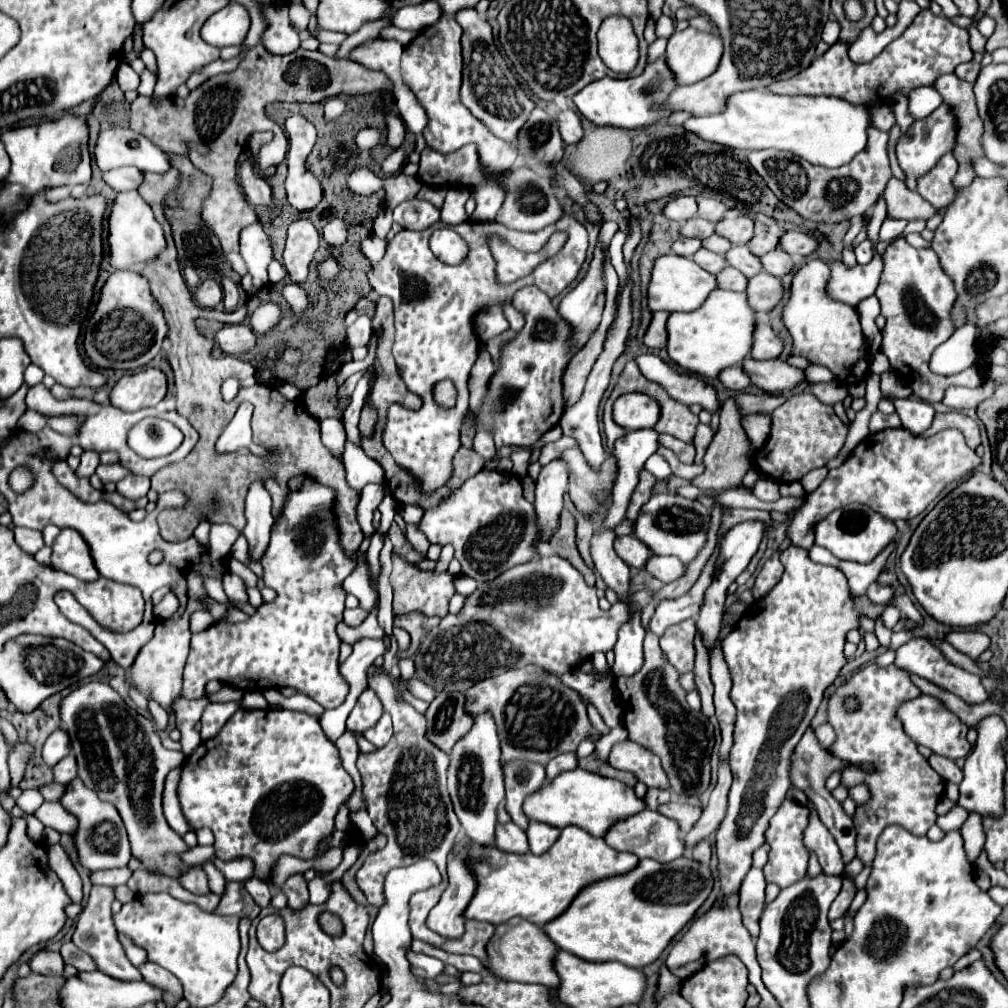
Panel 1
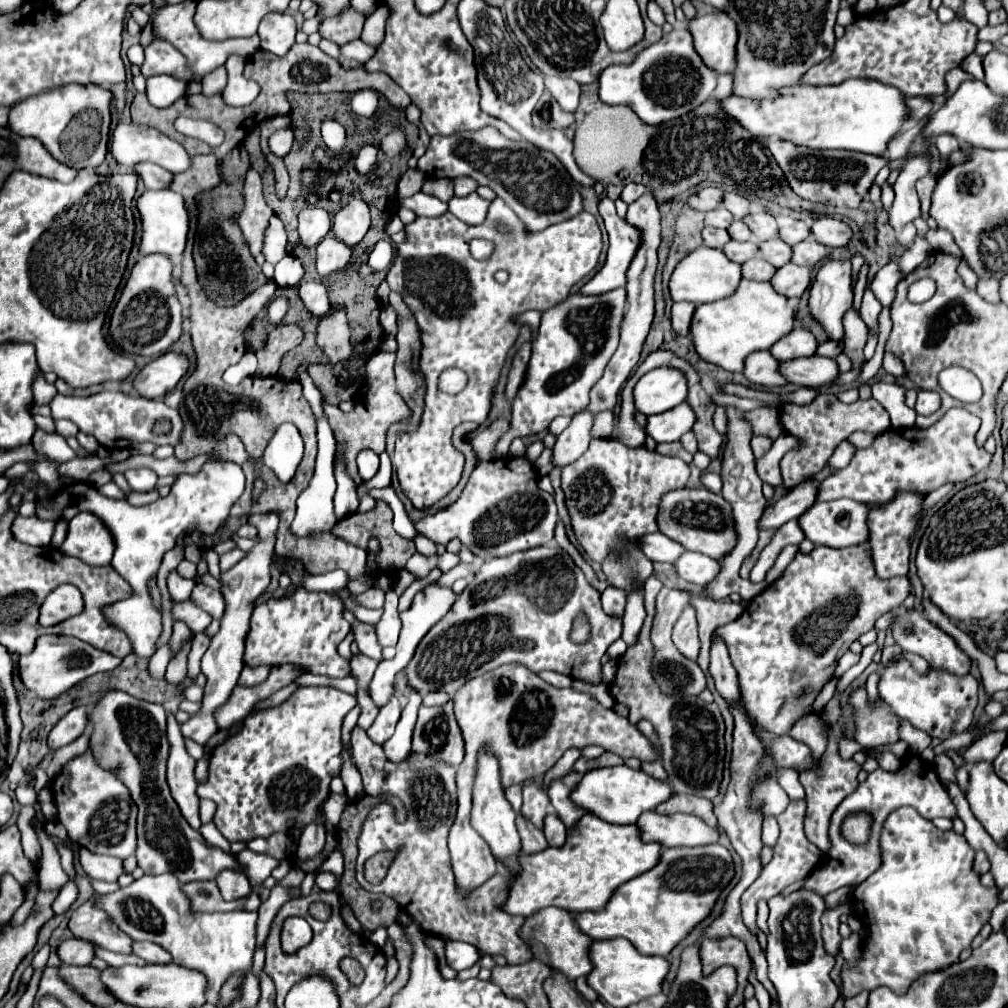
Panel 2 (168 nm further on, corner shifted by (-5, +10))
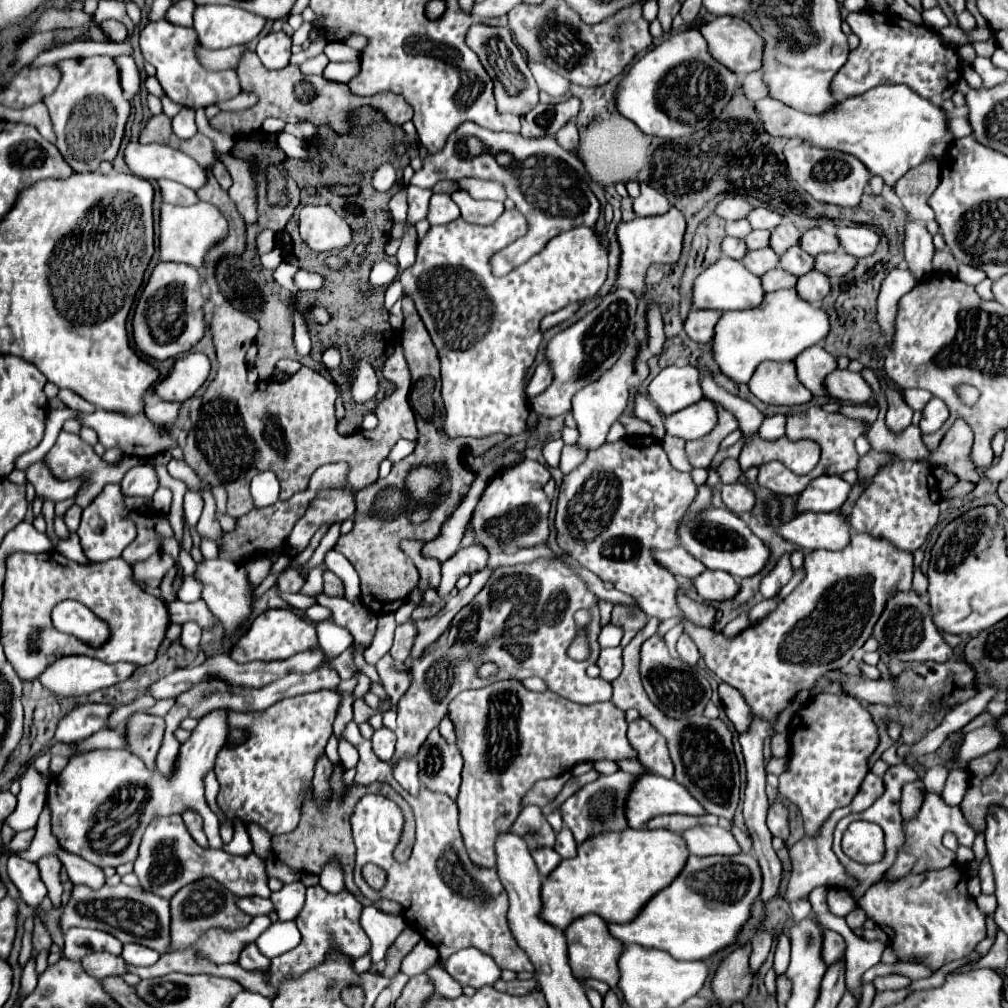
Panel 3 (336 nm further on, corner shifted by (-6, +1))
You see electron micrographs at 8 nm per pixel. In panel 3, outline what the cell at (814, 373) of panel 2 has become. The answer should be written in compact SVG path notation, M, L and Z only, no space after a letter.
M847 369L831 371L831 375L827 375L827 381L823 381L823 387L829 397L849 403L867 403L873 397L871 387L861 377L861 373L851 373Z

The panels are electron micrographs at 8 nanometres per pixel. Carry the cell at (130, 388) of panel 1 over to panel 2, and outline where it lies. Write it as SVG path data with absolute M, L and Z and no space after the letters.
M166 352L162 356L158 356L156 360L152 360L150 364L146 364L136 380L134 380L134 388L140 396L146 398L162 398L166 396L170 390L176 388L176 384L182 380L182 376L188 372L190 362L188 356L182 352Z

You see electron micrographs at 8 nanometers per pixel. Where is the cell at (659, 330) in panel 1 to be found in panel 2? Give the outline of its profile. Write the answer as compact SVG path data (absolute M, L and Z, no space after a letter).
M676 302L672 306L672 328L680 336L690 334L690 322L692 322L696 308L698 308L698 304L694 304L694 302Z

